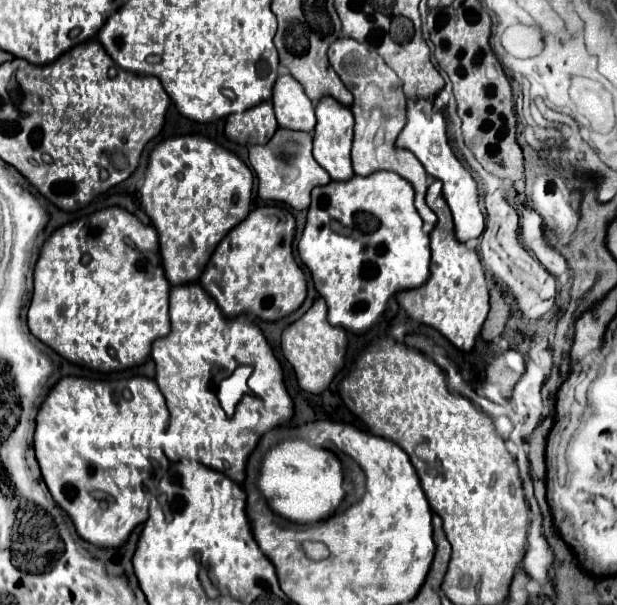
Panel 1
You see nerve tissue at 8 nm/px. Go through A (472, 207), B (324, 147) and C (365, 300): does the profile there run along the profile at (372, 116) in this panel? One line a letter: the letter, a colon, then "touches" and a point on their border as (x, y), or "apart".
A: touches (405, 149)
B: touches (352, 140)
C: touches (412, 187)

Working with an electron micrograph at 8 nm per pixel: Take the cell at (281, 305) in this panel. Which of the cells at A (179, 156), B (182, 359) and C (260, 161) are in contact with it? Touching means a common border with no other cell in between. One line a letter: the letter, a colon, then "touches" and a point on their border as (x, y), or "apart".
A: touches (220, 242)
B: touches (218, 306)
C: touches (276, 204)

